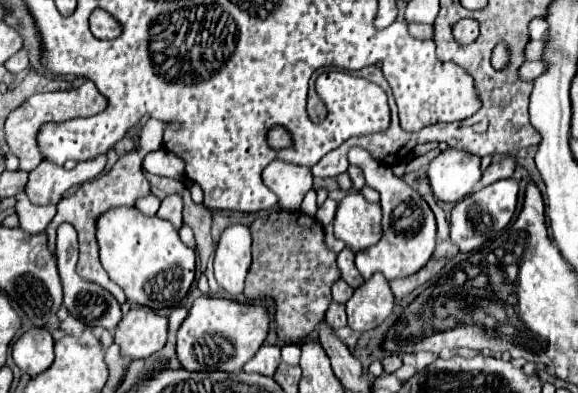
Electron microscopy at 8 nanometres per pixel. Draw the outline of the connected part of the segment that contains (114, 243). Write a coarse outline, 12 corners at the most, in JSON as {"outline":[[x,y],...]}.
{"outline":[[115,207],[99,257],[127,301],[177,307],[195,253],[171,223]]}

